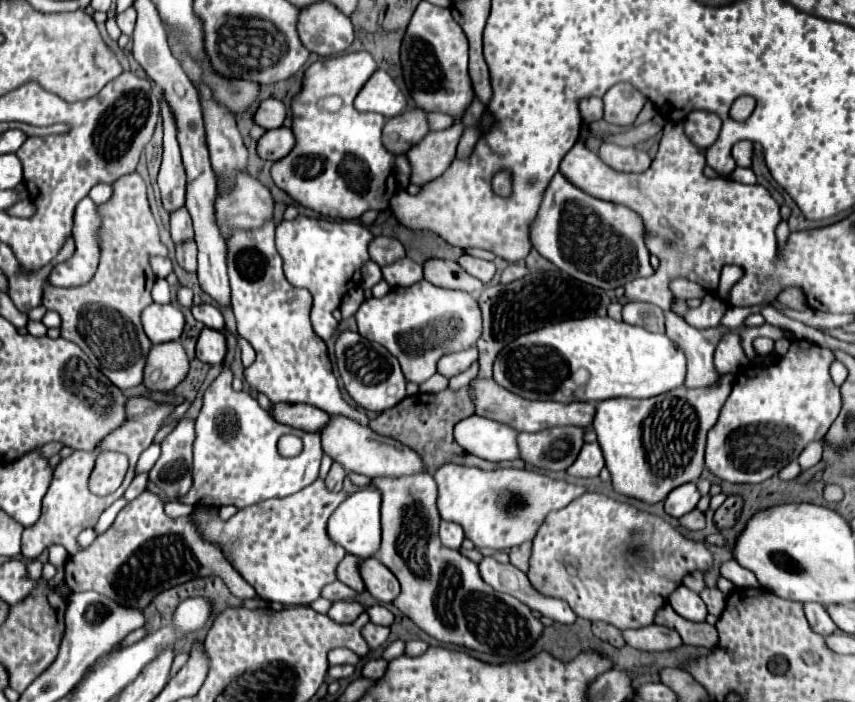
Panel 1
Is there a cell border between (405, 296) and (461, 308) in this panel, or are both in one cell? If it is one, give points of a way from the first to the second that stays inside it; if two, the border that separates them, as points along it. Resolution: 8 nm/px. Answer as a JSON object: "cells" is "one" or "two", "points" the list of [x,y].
{"cells":"one","points":[[433,301]]}

